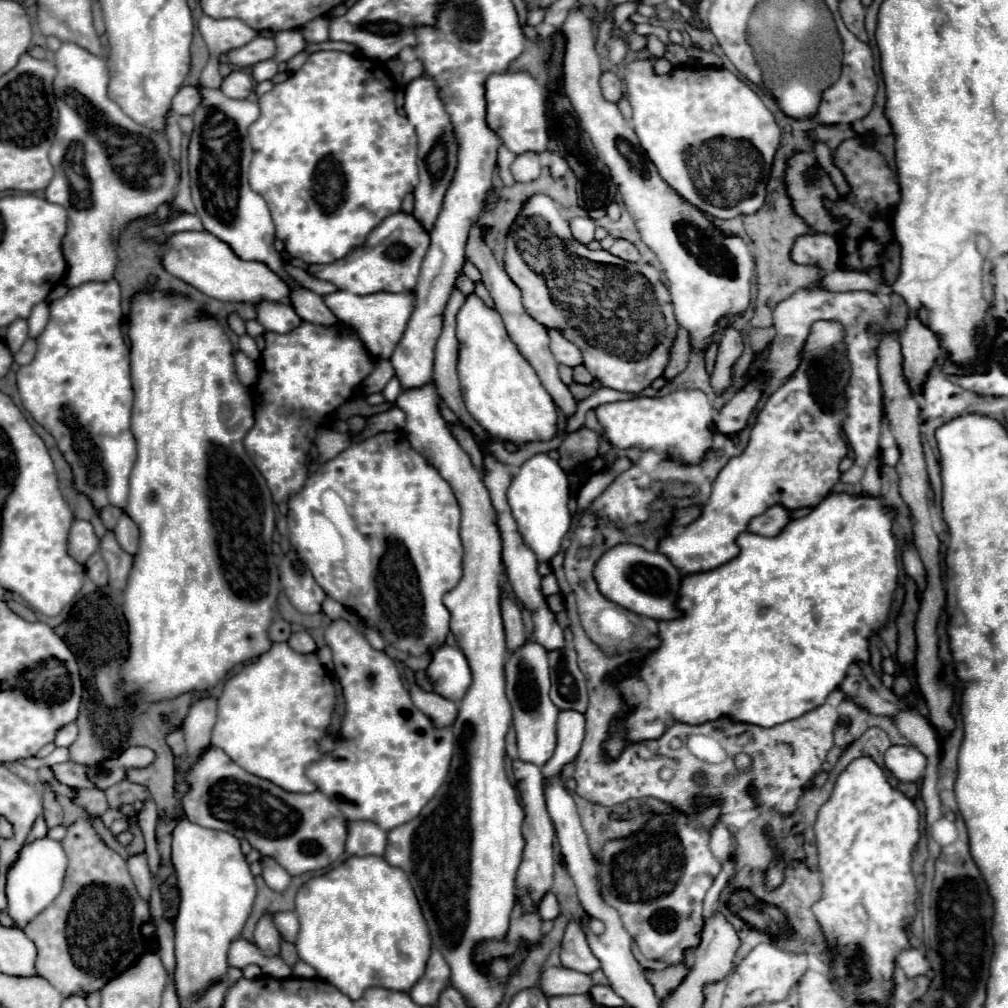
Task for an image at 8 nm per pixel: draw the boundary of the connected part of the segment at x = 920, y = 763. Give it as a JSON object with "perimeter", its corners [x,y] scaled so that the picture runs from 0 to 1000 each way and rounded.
{"perimeter":[[[885,740],[879,746],[877,756],[893,776],[911,776],[919,762],[919,750],[907,740]]]}

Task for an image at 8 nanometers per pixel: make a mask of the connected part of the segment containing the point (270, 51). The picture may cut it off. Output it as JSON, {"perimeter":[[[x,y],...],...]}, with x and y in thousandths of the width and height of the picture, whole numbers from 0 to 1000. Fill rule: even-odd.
{"perimeter":[[[254,36],[250,42],[246,42],[244,46],[240,48],[234,48],[234,50],[228,50],[224,52],[226,56],[226,62],[236,65],[236,67],[246,67],[246,65],[252,65],[260,60],[266,60],[270,58],[274,52],[274,44],[270,38],[262,38],[262,36]]]}

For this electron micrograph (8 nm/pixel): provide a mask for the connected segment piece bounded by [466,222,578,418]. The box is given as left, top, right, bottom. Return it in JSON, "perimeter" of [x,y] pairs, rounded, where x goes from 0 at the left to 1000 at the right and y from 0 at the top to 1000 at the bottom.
{"perimeter":[[[476,220],[468,222],[468,230],[466,230],[466,234],[464,234],[464,244],[462,244],[462,254],[464,254],[464,258],[478,270],[478,282],[484,286],[486,294],[490,296],[492,308],[494,308],[494,312],[498,313],[498,317],[500,317],[500,321],[502,321],[502,327],[504,327],[508,339],[514,343],[516,351],[518,351],[518,353],[526,359],[526,363],[532,367],[532,371],[534,371],[538,383],[540,383],[542,389],[548,393],[550,401],[558,407],[558,411],[560,411],[562,415],[567,415],[569,409],[571,409],[571,405],[573,405],[573,399],[569,397],[567,389],[563,387],[563,383],[562,383],[562,381],[556,377],[556,373],[554,373],[554,361],[552,361],[552,357],[550,357],[550,353],[548,353],[548,349],[546,349],[546,345],[544,345],[544,329],[542,329],[542,325],[540,325],[536,319],[532,319],[528,313],[522,312],[522,308],[520,308],[520,304],[518,304],[518,296],[516,296],[514,284],[508,282],[506,274],[504,274],[504,272],[500,270],[500,266],[490,258],[488,248],[480,242],[480,238],[478,238],[478,222],[476,222]]]}

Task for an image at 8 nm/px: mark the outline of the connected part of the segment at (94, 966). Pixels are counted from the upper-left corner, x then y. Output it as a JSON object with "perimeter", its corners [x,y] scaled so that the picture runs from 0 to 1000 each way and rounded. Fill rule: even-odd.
{"perimeter":[[[77,812],[73,817],[67,819],[67,827],[62,833],[62,841],[67,849],[67,863],[63,871],[63,881],[60,889],[40,907],[36,913],[24,921],[24,927],[36,937],[38,950],[36,950],[36,962],[40,968],[44,968],[63,990],[67,988],[87,988],[91,984],[97,984],[103,980],[105,974],[119,968],[123,962],[127,962],[135,950],[139,950],[143,944],[157,944],[157,933],[147,935],[141,929],[141,919],[151,913],[149,907],[149,895],[139,891],[127,861],[125,853],[107,841],[99,827],[93,823],[91,815],[87,812]]]}

